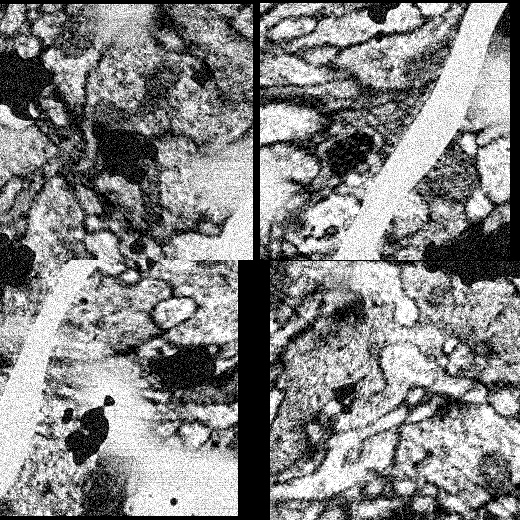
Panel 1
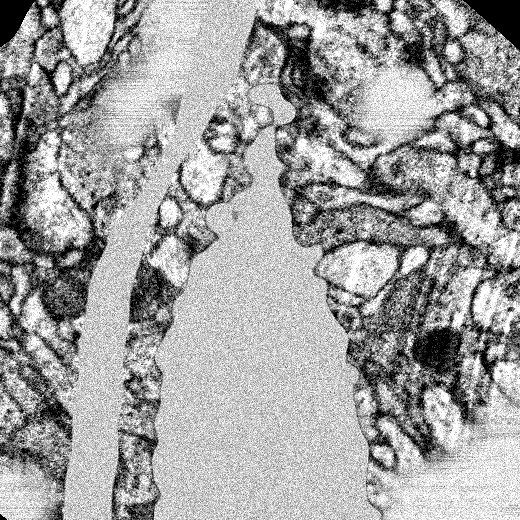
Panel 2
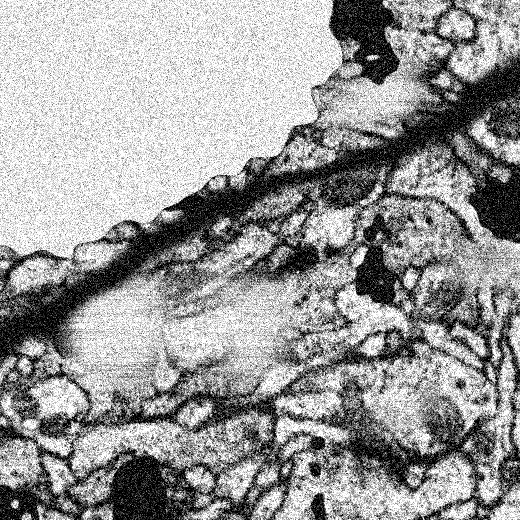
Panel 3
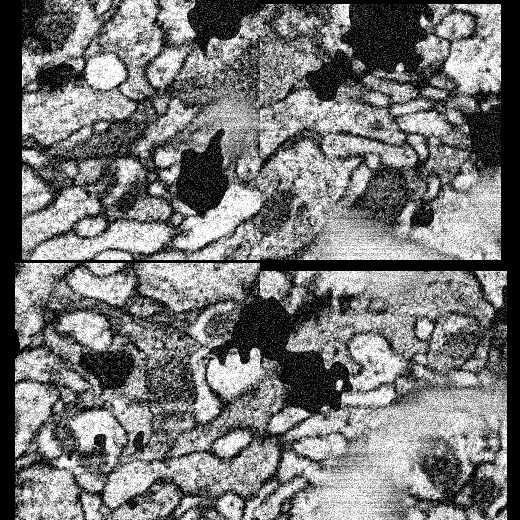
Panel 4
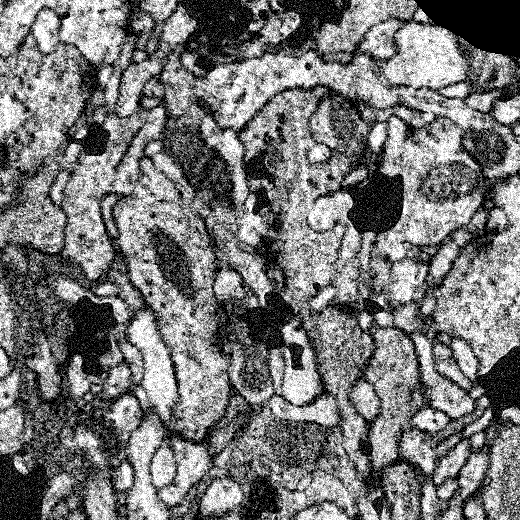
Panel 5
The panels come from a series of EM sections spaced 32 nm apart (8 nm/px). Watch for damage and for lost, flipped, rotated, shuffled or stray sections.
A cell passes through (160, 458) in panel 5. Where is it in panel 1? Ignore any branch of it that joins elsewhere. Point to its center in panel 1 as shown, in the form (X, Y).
(322, 55)

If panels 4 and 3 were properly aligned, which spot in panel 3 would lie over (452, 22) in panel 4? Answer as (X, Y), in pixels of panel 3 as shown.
(450, 18)

